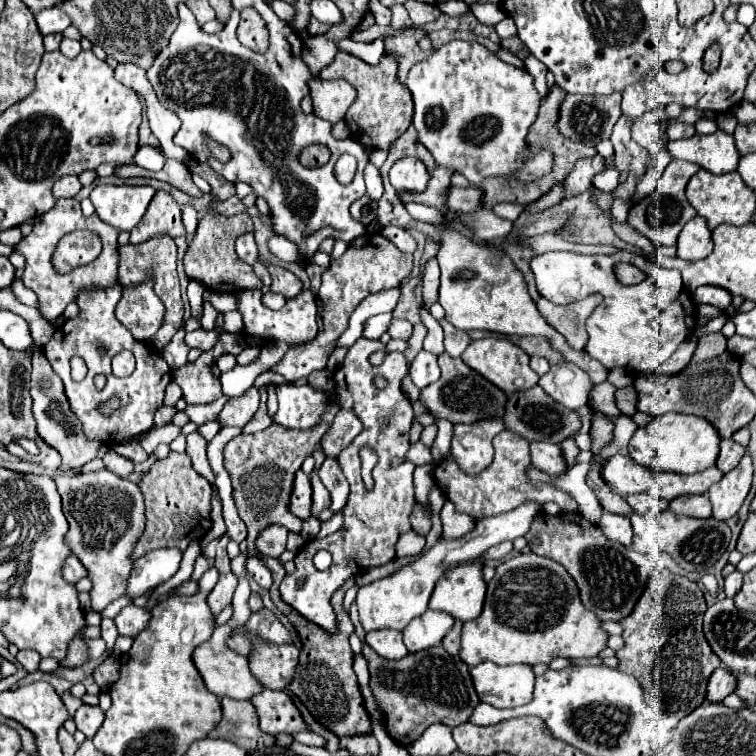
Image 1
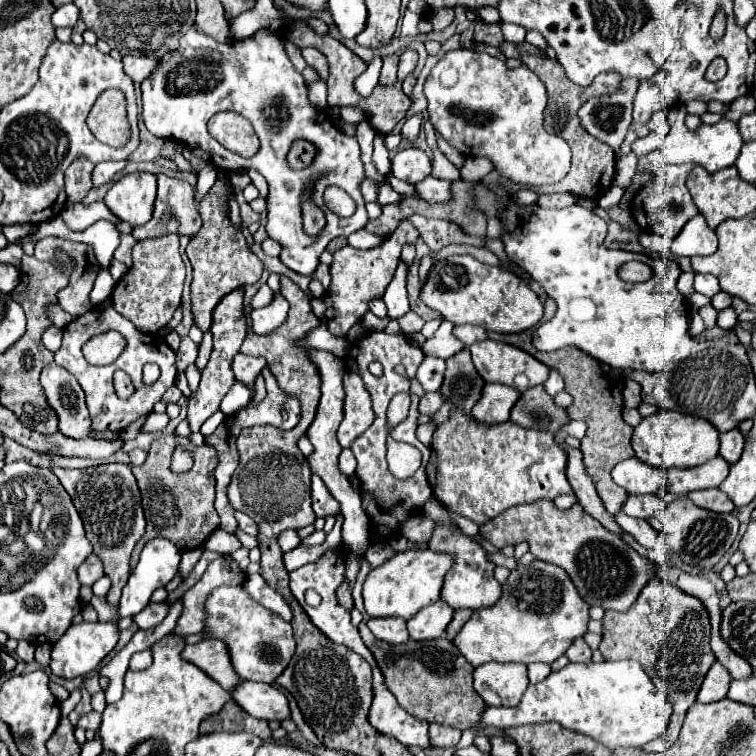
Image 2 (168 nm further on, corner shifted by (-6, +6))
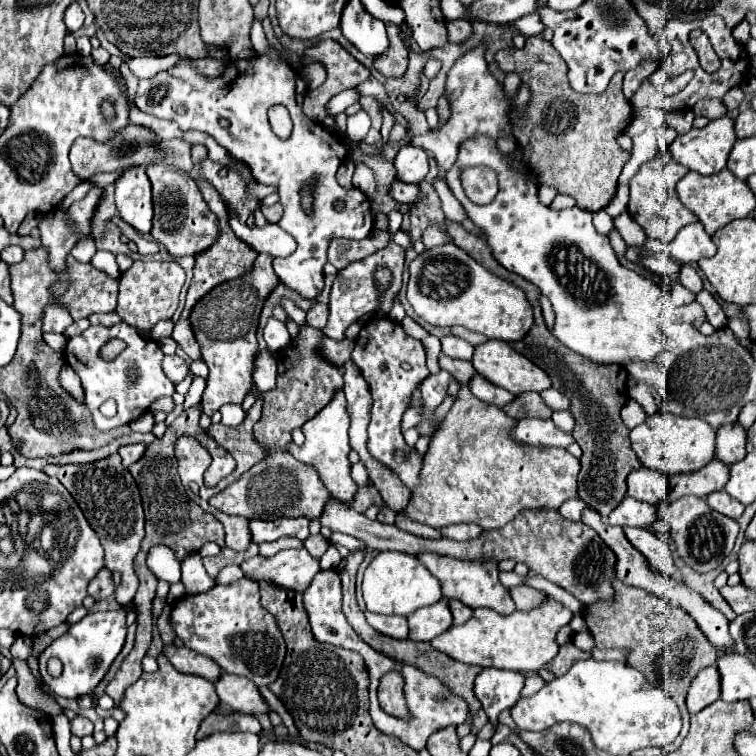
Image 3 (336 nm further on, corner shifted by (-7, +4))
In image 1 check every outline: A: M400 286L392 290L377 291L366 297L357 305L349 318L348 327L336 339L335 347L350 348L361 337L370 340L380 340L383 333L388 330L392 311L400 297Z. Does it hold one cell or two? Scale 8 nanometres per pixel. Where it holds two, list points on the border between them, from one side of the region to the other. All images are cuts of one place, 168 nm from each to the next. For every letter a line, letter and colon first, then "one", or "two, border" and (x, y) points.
A: two, border (390, 312), (383, 312), (369, 318), (363, 324), (362, 336)

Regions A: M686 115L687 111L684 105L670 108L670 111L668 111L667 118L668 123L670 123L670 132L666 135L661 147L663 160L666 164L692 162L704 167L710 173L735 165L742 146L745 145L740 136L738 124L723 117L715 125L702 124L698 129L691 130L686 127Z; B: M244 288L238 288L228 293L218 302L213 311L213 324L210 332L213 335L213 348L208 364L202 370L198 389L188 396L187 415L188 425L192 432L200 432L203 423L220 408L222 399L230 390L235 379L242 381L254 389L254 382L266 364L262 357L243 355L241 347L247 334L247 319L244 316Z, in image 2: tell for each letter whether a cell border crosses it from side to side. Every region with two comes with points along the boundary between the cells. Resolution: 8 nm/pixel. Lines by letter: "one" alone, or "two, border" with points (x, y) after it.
A: one
B: two, border (240, 352), (231, 359), (230, 363), (235, 378)

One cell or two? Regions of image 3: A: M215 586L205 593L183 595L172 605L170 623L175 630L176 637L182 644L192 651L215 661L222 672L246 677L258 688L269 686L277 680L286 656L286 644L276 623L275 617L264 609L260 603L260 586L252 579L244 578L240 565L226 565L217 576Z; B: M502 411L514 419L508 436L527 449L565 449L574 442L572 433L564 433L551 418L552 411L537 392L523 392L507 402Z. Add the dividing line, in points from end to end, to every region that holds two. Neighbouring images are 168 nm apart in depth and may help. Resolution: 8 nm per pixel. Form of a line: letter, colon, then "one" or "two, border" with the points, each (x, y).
A: two, border (243, 578), (239, 578), (230, 584), (216, 584)
B: two, border (549, 418), (528, 415), (514, 420)

